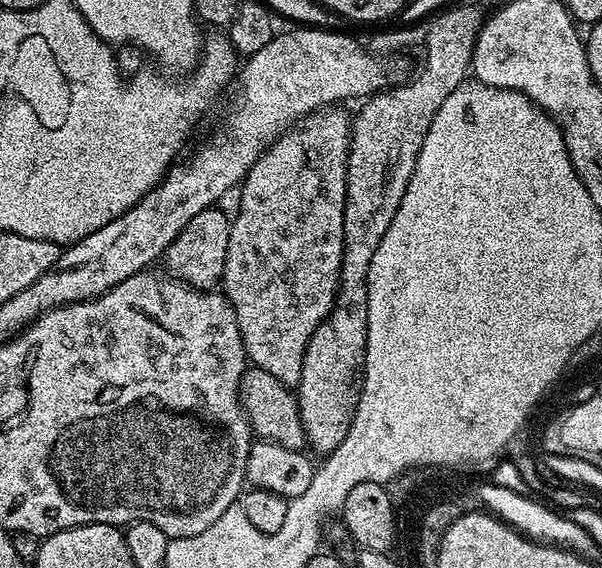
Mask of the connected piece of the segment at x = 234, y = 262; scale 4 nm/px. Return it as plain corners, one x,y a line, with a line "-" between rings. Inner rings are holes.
324,108
313,112
307,118
295,123
284,131
267,150
261,154
239,187
240,211
230,222
230,240
226,248
226,264
222,279
222,293
227,298
238,320
238,328
242,336
244,353
251,365
262,368
274,376
284,386
294,388
300,382
302,370
302,356
306,352
306,344
314,334
314,328
322,324
324,317
332,311
336,299
336,289
340,283
340,269
342,268
342,248
344,247
344,201
346,200
346,168
348,167
348,145
352,139
352,123
349,115
344,115
340,108

